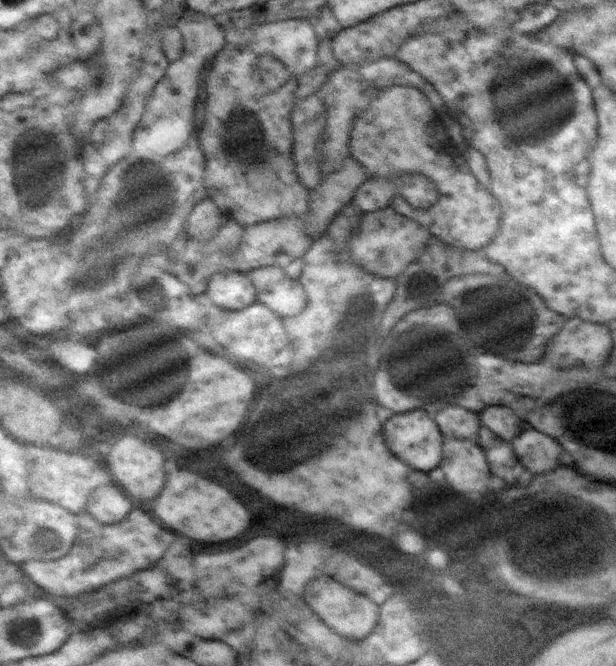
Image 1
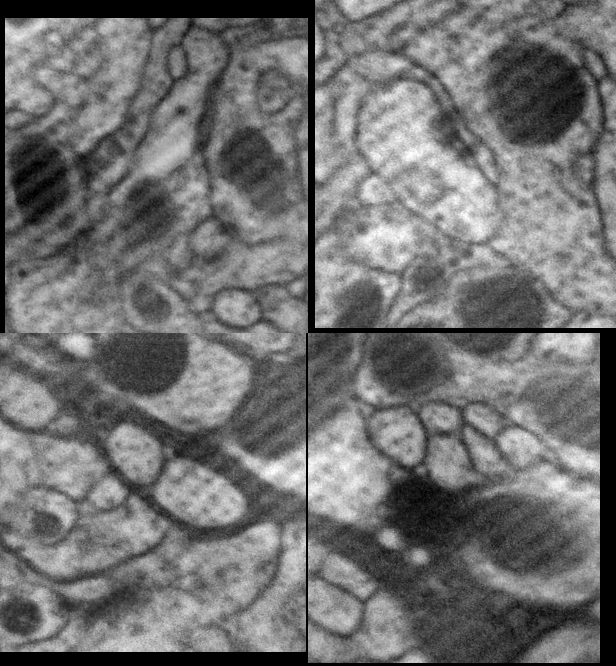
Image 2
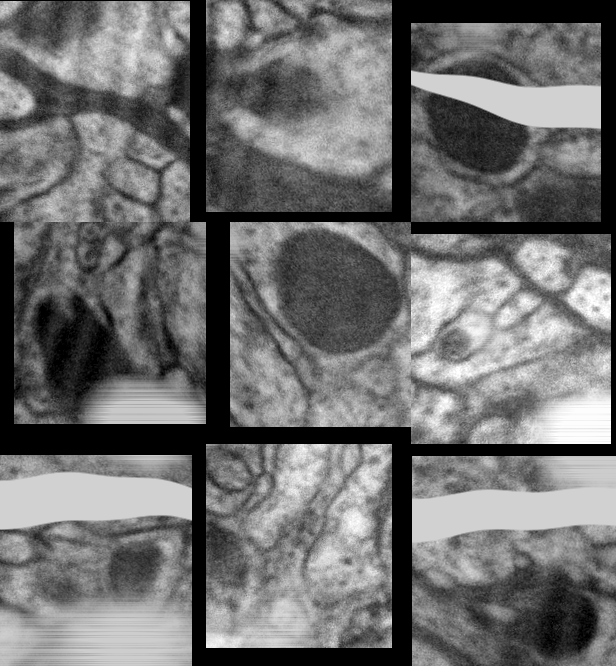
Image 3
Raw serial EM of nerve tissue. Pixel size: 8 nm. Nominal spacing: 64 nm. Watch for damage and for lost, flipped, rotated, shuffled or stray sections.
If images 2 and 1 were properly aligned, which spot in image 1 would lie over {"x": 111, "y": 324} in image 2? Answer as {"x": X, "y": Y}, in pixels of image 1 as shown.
{"x": 106, "y": 306}

